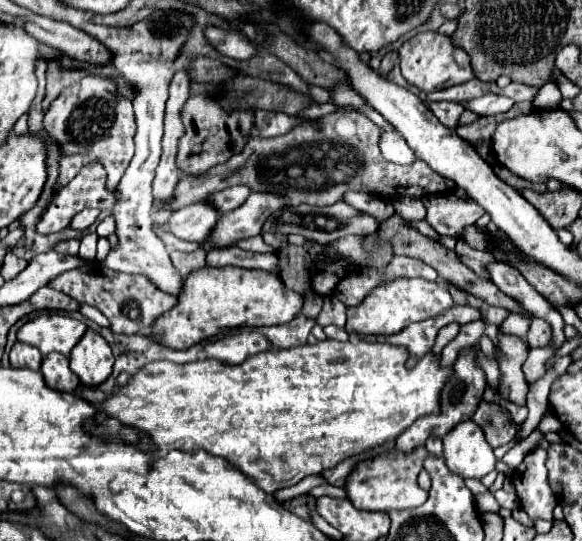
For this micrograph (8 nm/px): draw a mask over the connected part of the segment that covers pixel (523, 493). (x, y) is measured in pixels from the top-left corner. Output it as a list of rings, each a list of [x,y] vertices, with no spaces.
[[[535,449],[525,455],[523,463],[515,469],[511,481],[517,489],[519,505],[531,519],[547,519],[551,521],[551,513],[557,505],[553,491],[547,483],[547,469],[545,469],[545,449]]]

